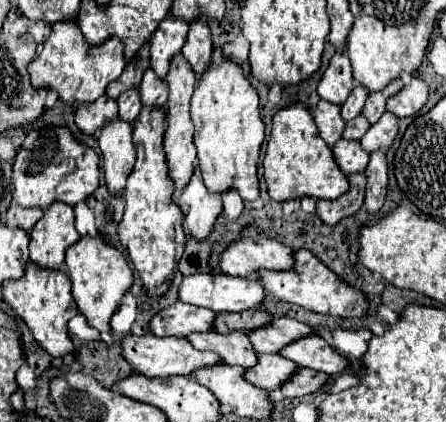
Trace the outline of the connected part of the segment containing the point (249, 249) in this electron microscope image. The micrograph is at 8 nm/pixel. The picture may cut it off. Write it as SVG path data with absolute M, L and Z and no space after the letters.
M241 238L231 242L219 260L223 274L253 276L257 270L289 270L293 266L293 252L271 238Z

